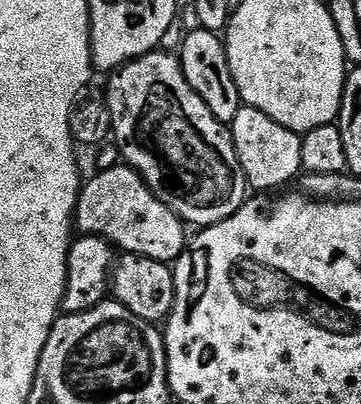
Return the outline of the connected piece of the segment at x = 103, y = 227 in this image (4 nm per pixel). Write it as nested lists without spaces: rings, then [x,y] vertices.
[[[125,164],[116,165],[106,171],[97,171],[83,183],[81,196],[77,200],[75,214],[77,231],[87,237],[103,238],[123,253],[143,255],[157,262],[172,264],[177,261],[188,244],[185,223],[147,188],[146,181],[132,167]]]

